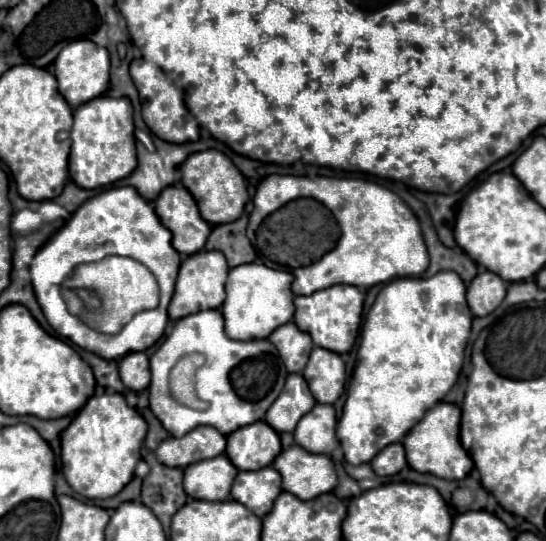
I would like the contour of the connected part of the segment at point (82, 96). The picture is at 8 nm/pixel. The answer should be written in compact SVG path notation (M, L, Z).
M75 40L65 46L55 60L55 76L59 82L59 92L71 108L77 108L97 96L101 96L109 86L109 52L91 40Z

